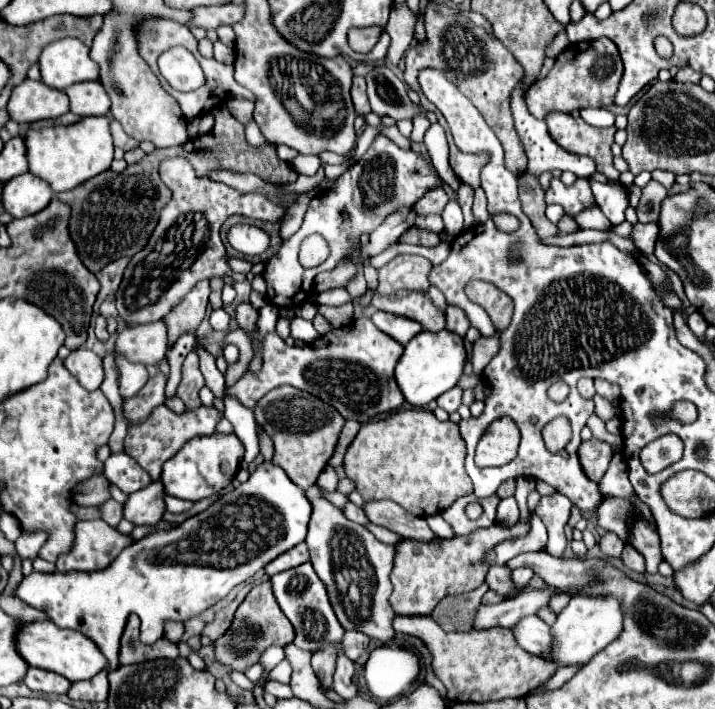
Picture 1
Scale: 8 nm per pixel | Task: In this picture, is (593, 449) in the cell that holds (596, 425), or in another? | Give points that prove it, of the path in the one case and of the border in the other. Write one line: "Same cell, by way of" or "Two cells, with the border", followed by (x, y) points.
Two cells, with the border (593, 437), (597, 438), (598, 440), (603, 440), (608, 444), (611, 444), (613, 446), (613, 449), (617, 451)

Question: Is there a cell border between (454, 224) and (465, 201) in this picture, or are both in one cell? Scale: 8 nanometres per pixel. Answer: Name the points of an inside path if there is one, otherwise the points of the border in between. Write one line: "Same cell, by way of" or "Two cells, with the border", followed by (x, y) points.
Two cells, with the border (457, 201), (463, 212), (464, 229)

